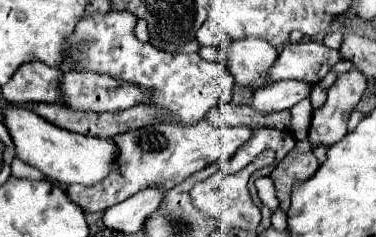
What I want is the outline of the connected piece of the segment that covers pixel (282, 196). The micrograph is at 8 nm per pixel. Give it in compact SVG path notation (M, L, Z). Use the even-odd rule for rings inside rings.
M309 138L297 140L295 148L277 164L277 168L271 172L271 178L275 180L275 192L279 200L279 208L287 212L289 200L291 200L291 188L293 178L305 180L319 168L319 162L311 150Z

